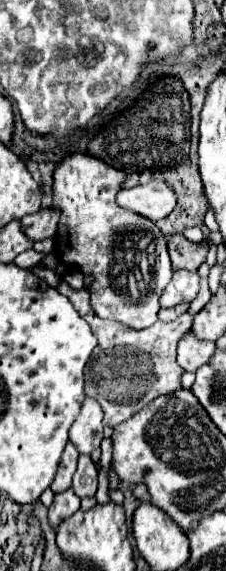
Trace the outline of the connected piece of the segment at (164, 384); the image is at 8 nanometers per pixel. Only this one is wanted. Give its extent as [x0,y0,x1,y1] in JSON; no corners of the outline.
[41,254,193,426]

